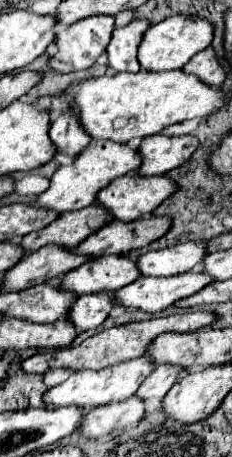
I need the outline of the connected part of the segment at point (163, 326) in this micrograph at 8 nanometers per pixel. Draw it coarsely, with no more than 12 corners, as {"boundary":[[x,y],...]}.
{"boundary":[[183,312],[35,354],[27,374],[103,370],[139,358],[159,334],[195,332],[215,316]]}

